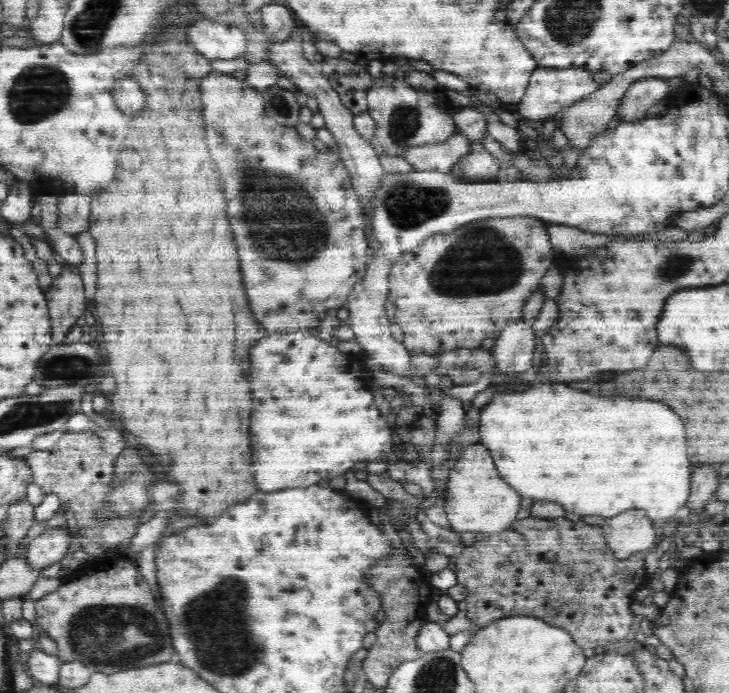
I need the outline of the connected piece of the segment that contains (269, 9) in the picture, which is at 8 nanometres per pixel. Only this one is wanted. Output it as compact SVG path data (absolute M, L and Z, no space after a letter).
M269 2L258 13L261 15L265 31L272 35L273 41L288 40L296 30L296 26L300 26L295 14L288 6Z

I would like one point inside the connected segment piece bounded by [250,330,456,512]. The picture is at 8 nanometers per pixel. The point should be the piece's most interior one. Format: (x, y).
(313, 419)

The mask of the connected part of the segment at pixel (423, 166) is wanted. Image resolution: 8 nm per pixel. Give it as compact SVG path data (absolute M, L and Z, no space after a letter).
M450 136L440 144L428 144L410 148L404 160L414 171L438 171L450 173L451 168L464 158L474 145L466 136Z

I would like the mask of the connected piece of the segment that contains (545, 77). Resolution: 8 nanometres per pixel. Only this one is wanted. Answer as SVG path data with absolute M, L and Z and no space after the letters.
M540 68L533 69L529 77L529 84L524 96L516 104L517 112L522 120L534 120L534 122L547 122L557 112L564 111L568 106L584 100L586 96L596 92L601 87L594 81L593 73L584 68Z

